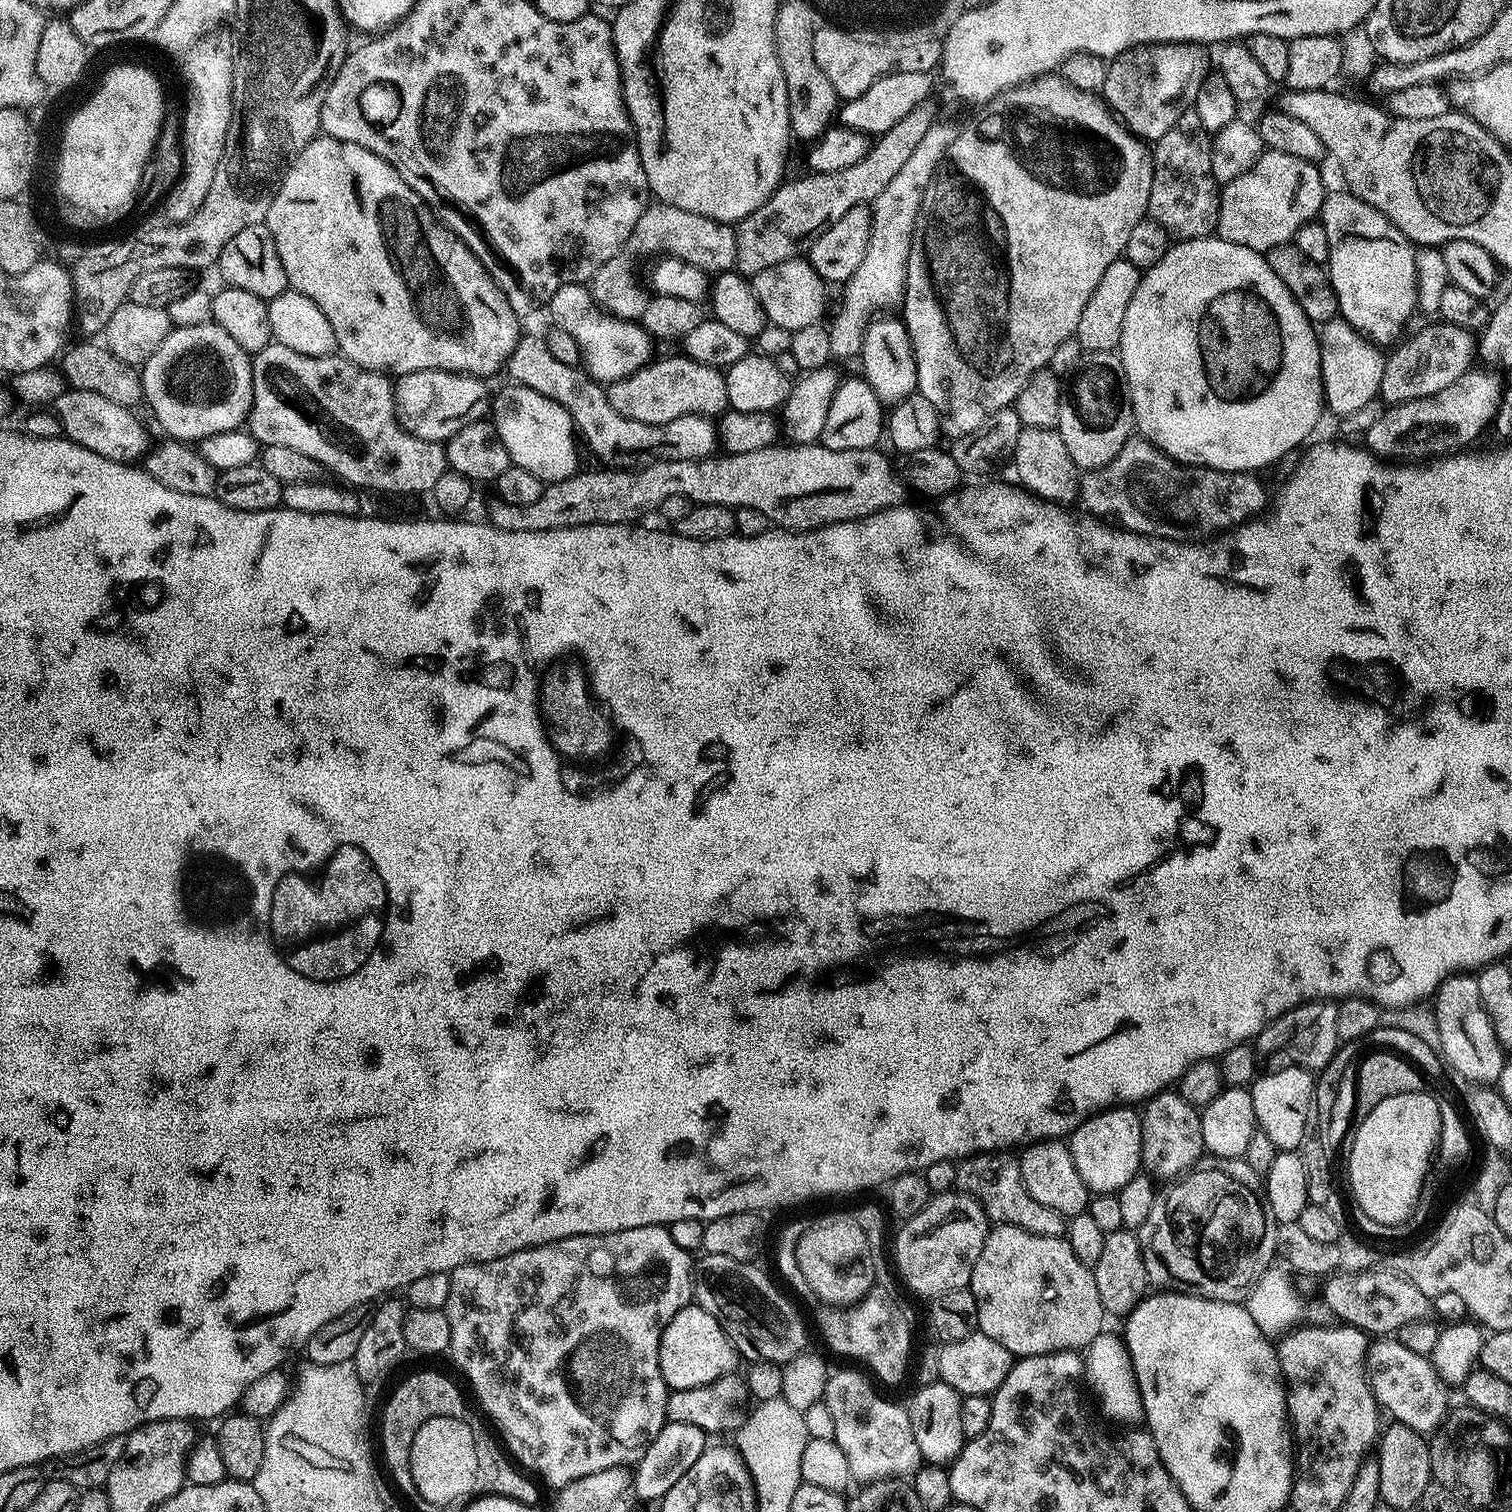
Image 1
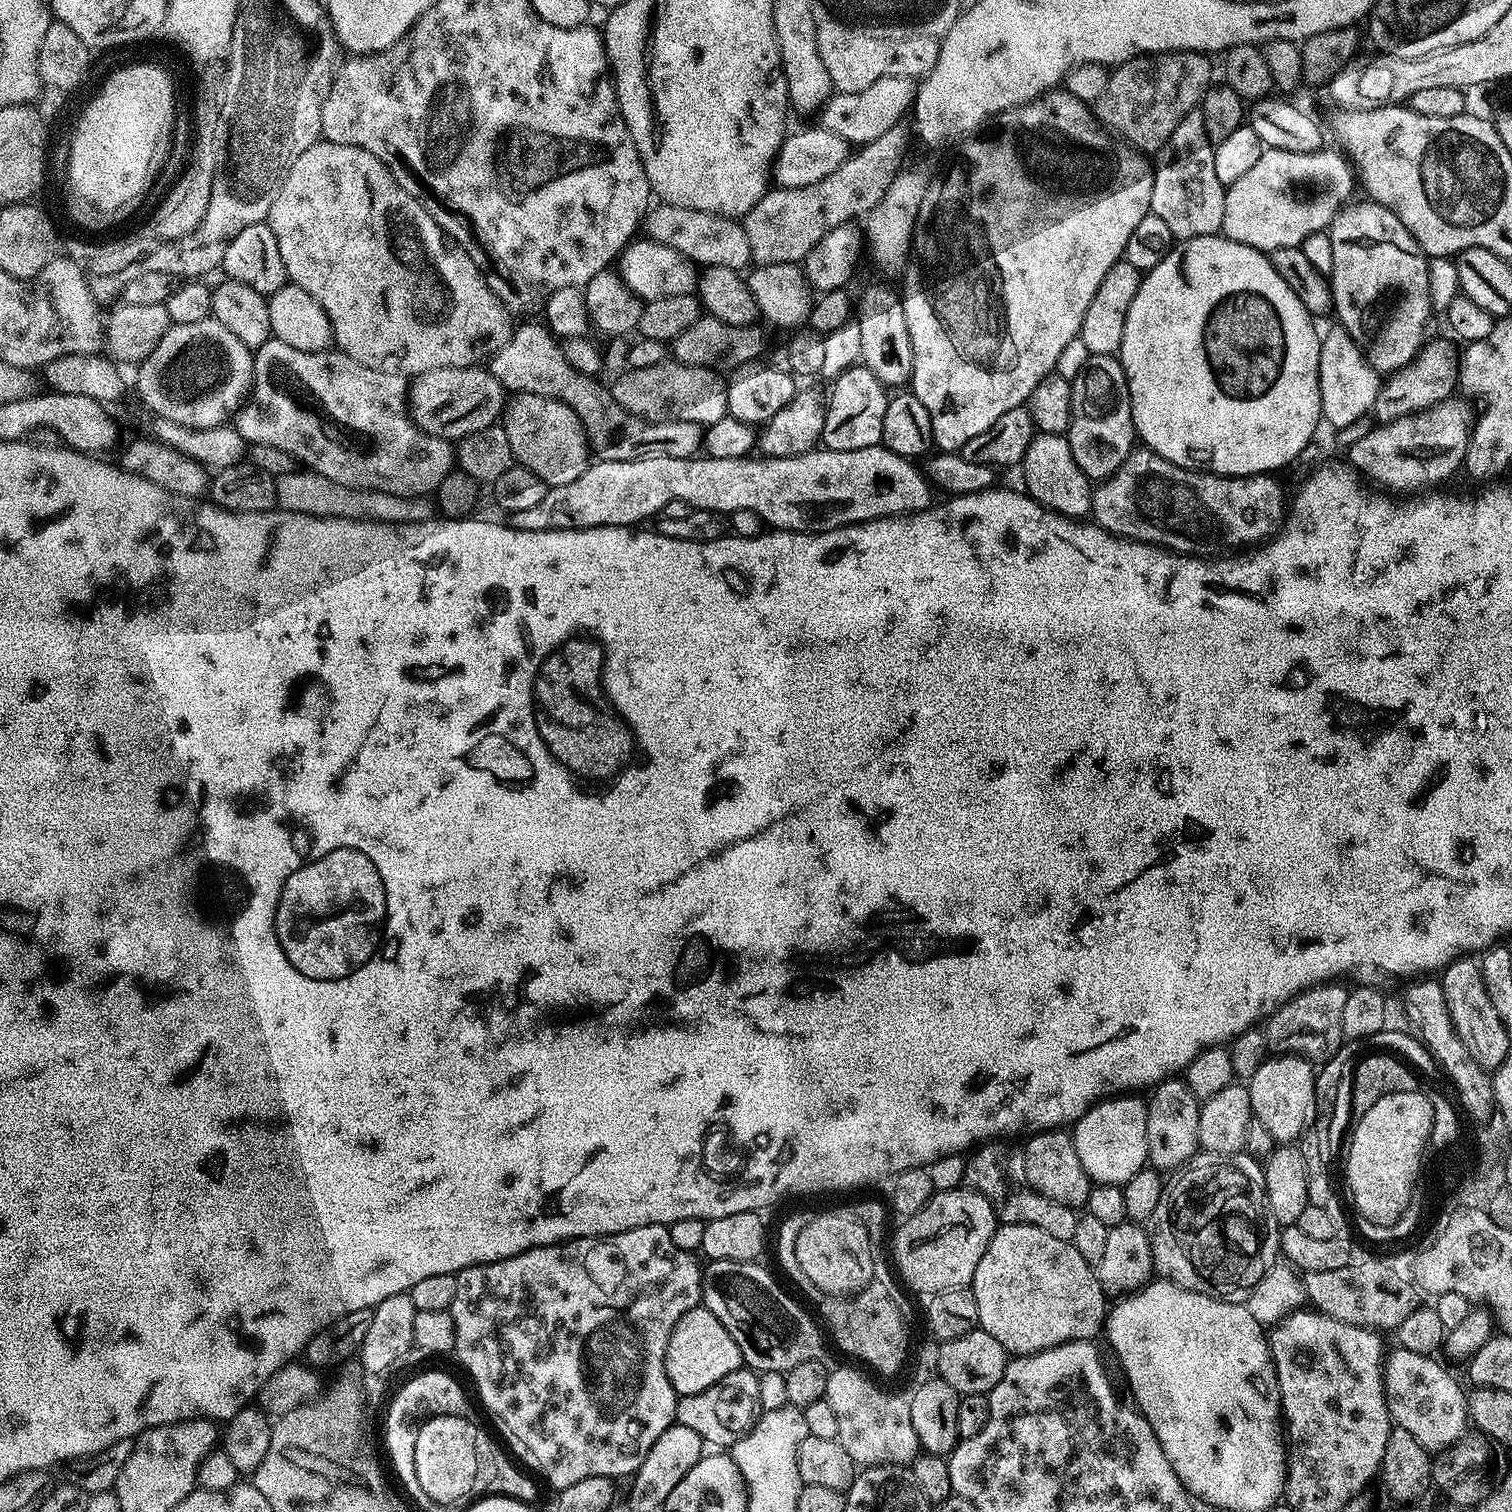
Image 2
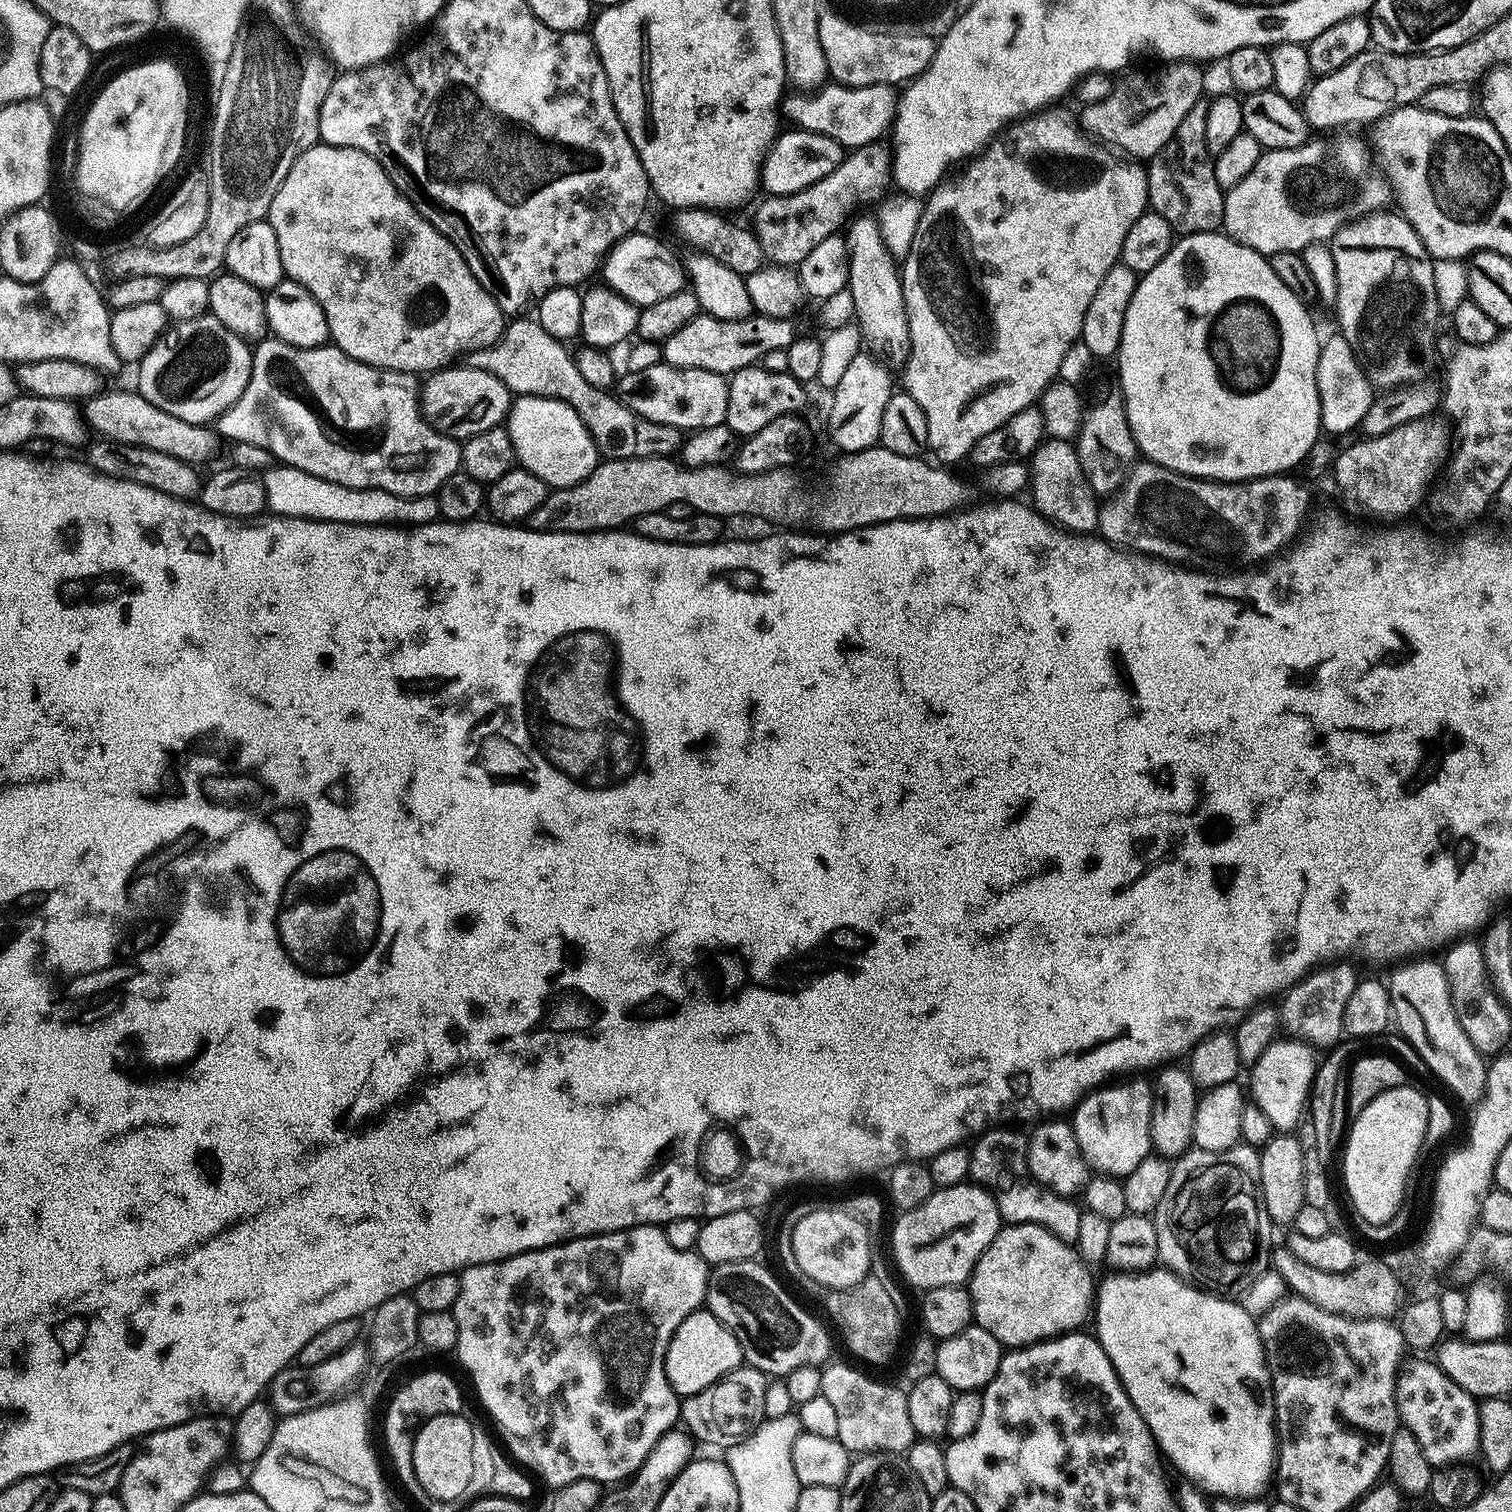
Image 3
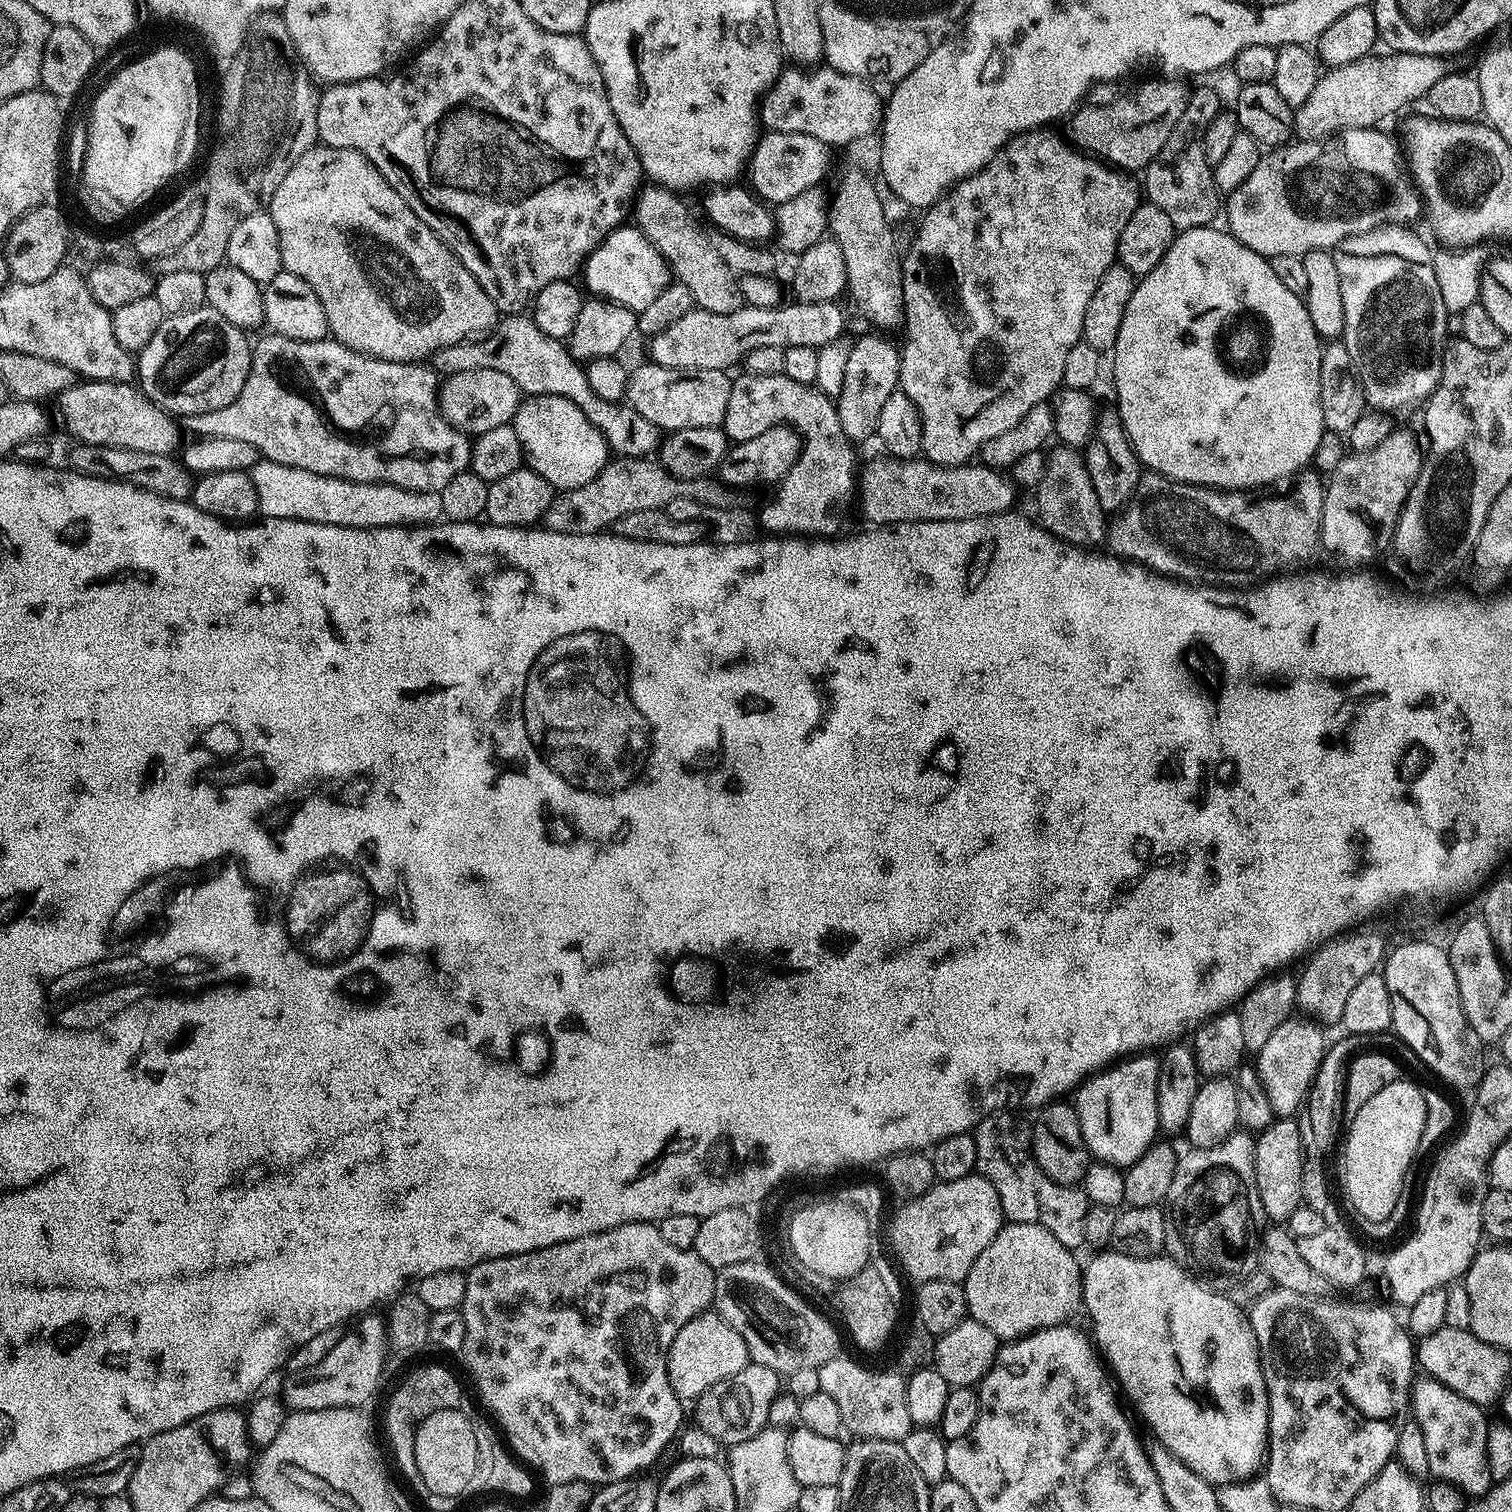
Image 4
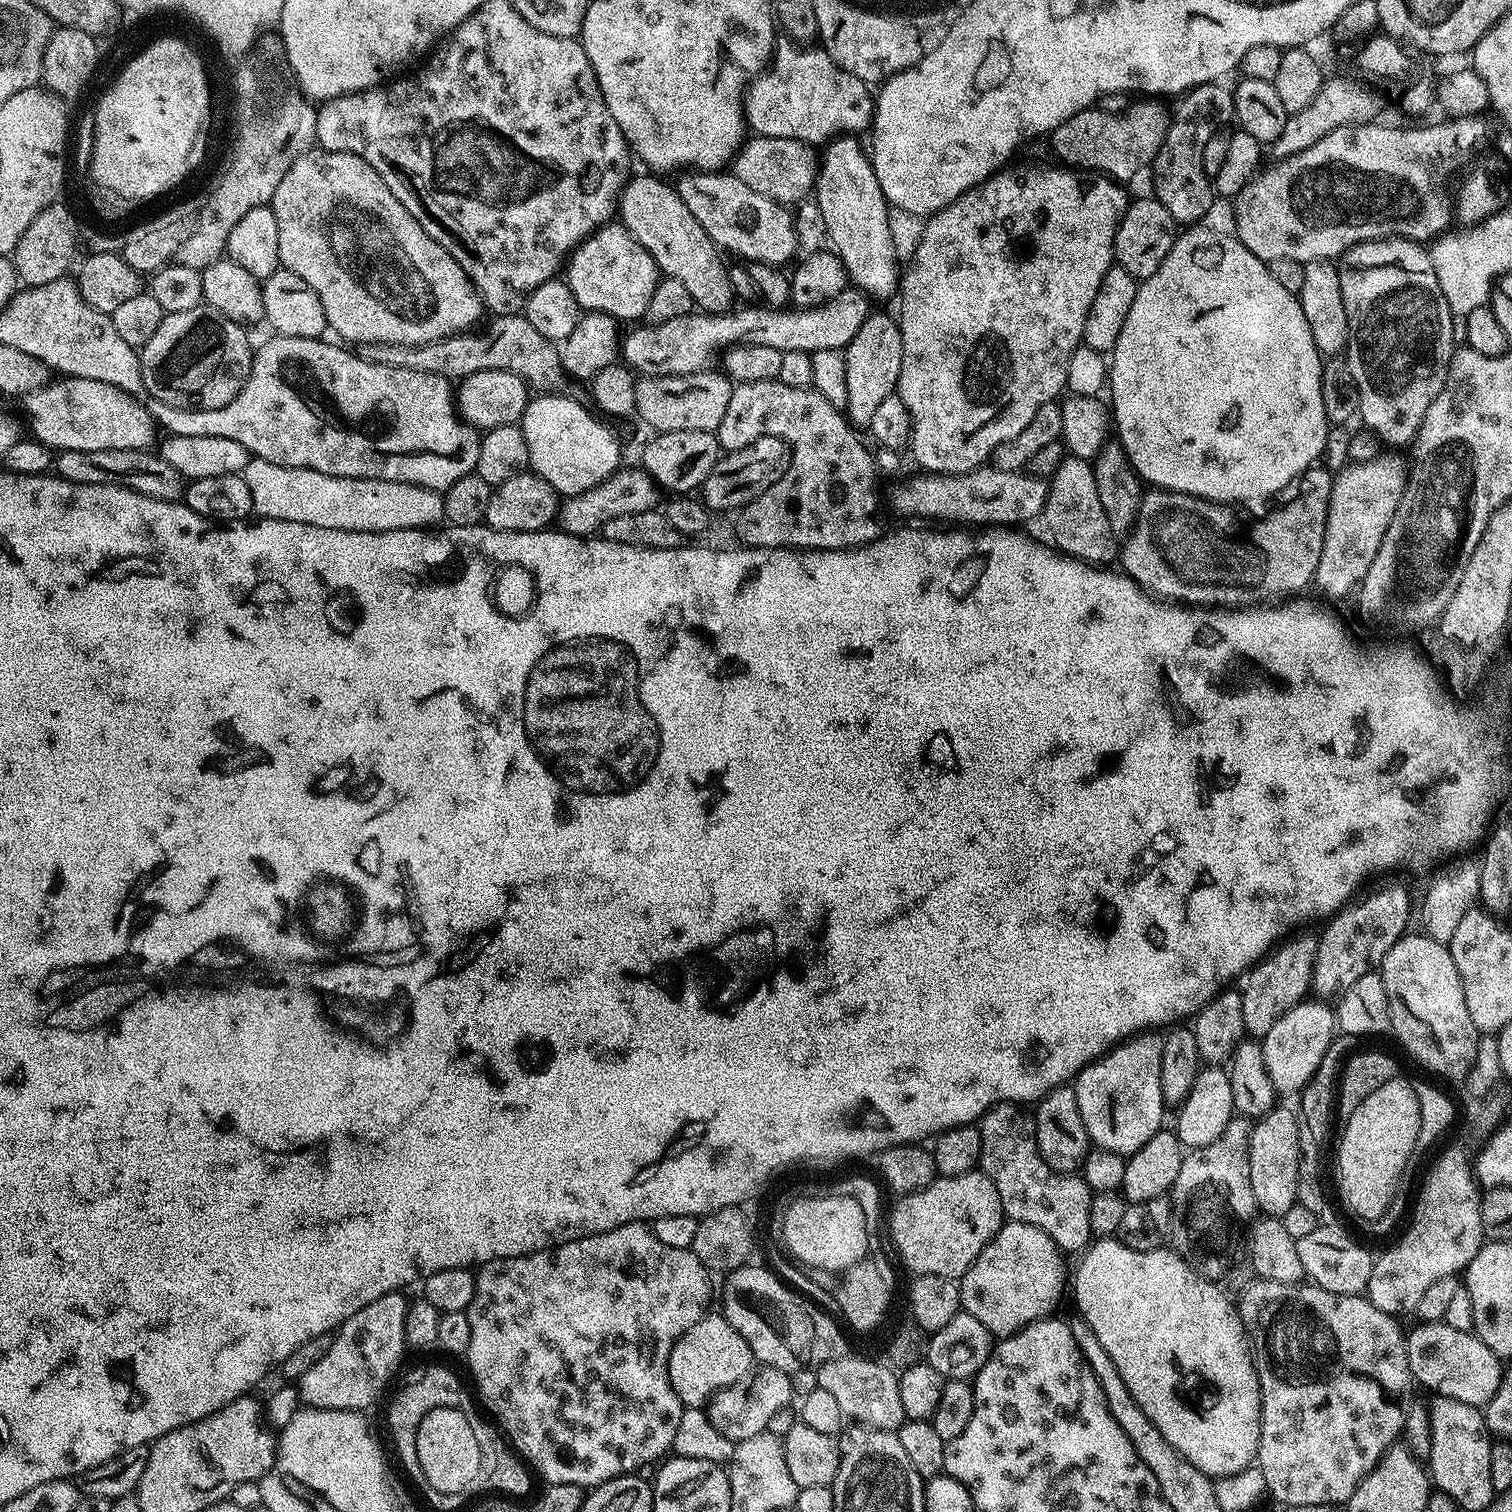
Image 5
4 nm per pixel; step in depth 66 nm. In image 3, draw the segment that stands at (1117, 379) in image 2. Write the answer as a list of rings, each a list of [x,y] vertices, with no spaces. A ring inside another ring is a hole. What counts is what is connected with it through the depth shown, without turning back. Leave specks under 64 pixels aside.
[[[1112,390],[1105,400],[1089,407],[1085,413],[1080,435],[1074,441],[1076,453],[1082,462],[1082,470],[1096,491],[1097,497],[1108,498],[1120,492],[1125,480],[1132,473],[1132,465],[1137,463],[1138,449],[1136,439],[1130,430],[1130,422],[1126,418],[1124,398],[1119,391]]]

